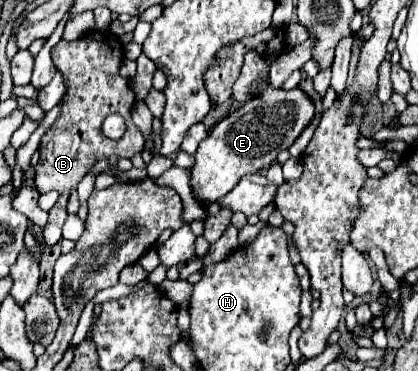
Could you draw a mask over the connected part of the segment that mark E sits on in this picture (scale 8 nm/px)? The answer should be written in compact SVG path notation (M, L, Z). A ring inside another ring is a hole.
M269 85L253 101L239 105L211 129L207 141L193 155L195 165L189 171L189 183L195 199L207 205L221 201L243 175L267 169L281 149L289 149L313 117L313 103L299 87L283 91Z

